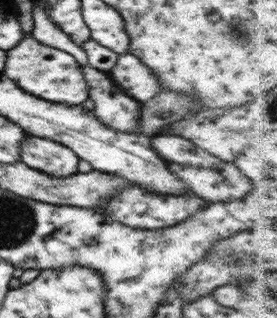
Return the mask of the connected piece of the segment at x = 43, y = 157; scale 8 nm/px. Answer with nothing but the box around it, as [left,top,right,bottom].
[22,136,80,177]

